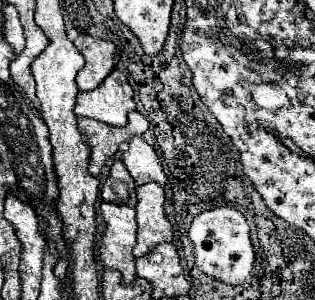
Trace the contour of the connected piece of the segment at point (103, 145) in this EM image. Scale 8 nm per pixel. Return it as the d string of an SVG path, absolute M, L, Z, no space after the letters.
M132 111L128 115L128 123L124 127L104 125L100 121L86 119L86 117L78 119L78 125L80 125L80 131L82 131L82 139L90 147L88 171L94 177L98 177L106 159L110 159L118 151L120 143L132 139L134 135L142 135L148 129L146 117L142 117L138 111Z

